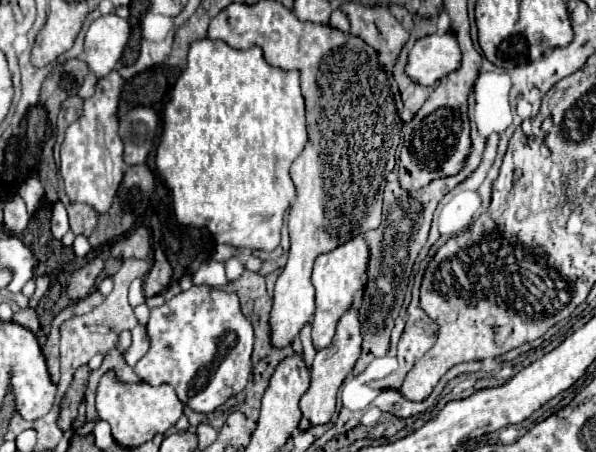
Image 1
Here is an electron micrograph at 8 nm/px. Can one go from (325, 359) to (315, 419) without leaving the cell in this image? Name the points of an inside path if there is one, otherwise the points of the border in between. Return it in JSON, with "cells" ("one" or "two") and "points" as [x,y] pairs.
{"cells":"one","points":[[317,389]]}

